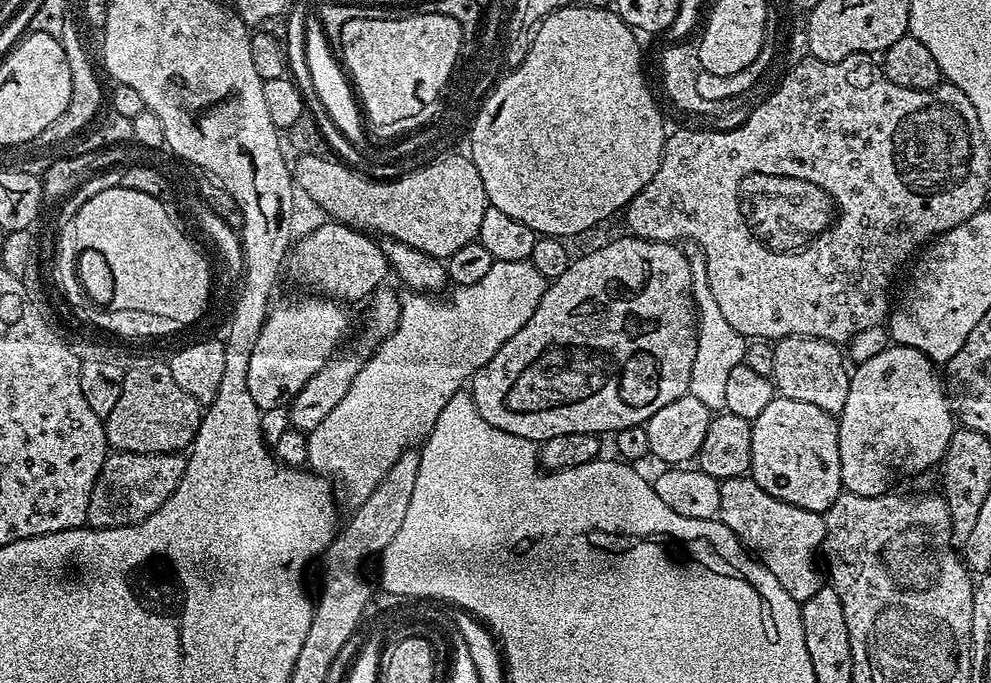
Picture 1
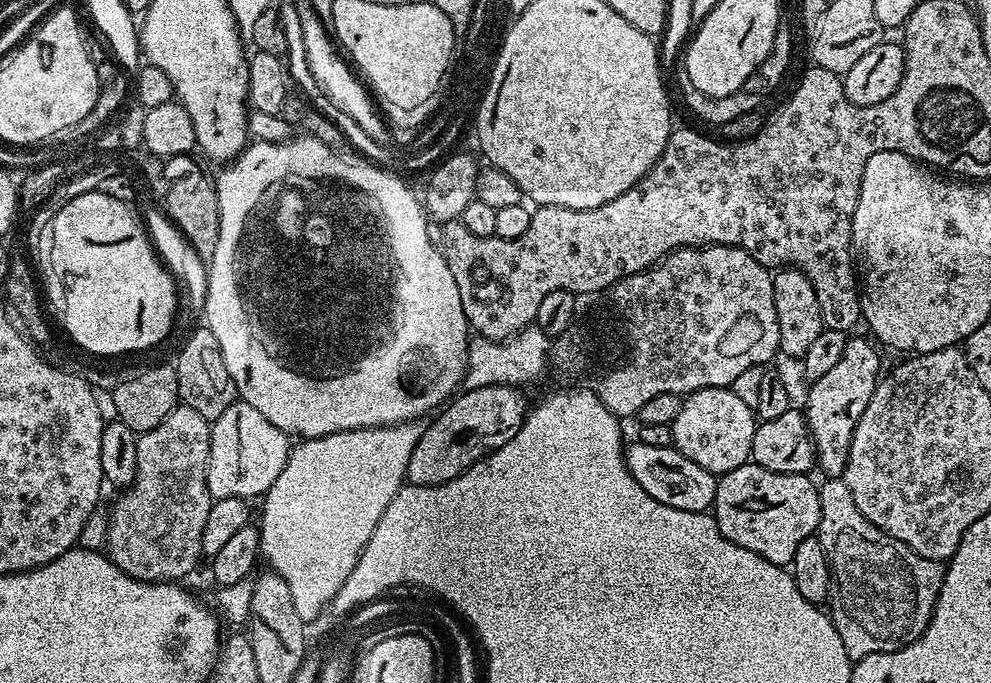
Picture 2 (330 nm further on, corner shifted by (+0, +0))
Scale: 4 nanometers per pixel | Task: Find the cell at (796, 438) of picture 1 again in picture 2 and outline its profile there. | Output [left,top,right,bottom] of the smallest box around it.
[806,339,882,478]

